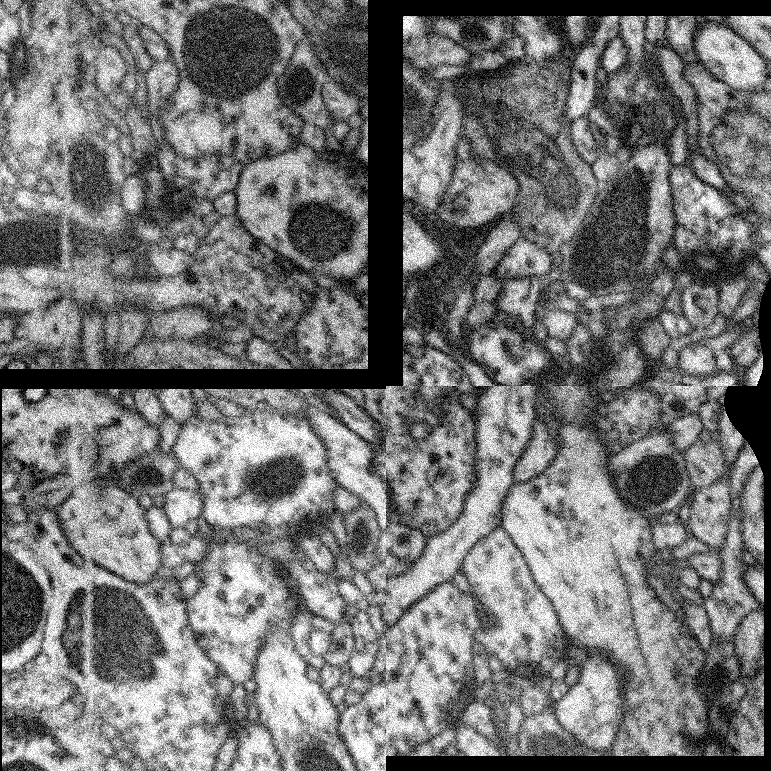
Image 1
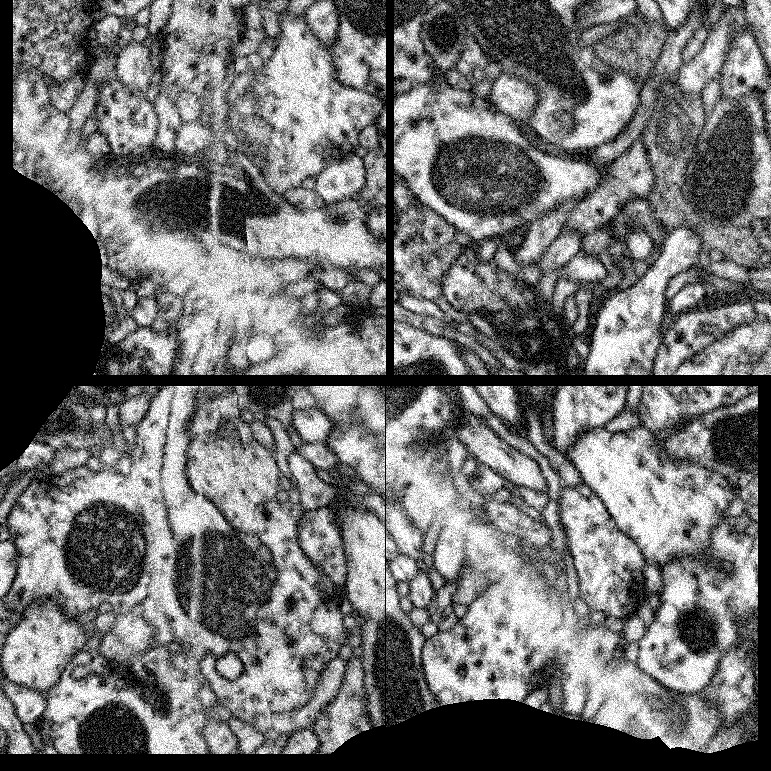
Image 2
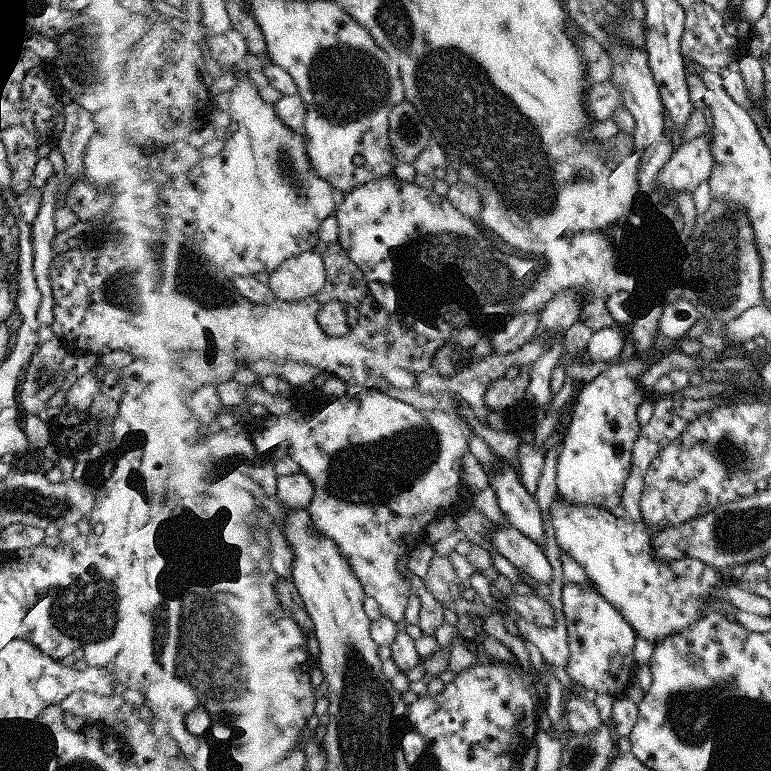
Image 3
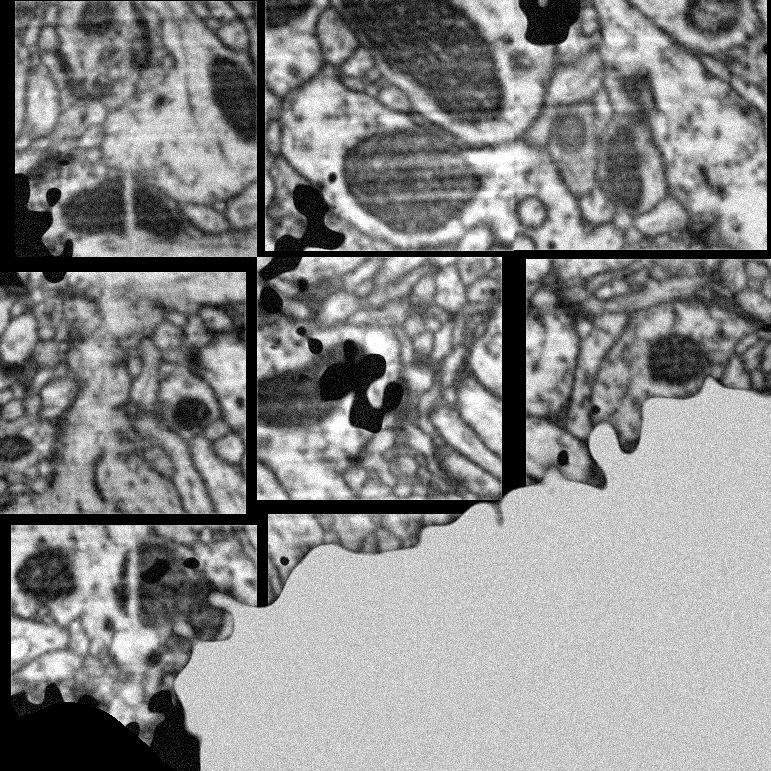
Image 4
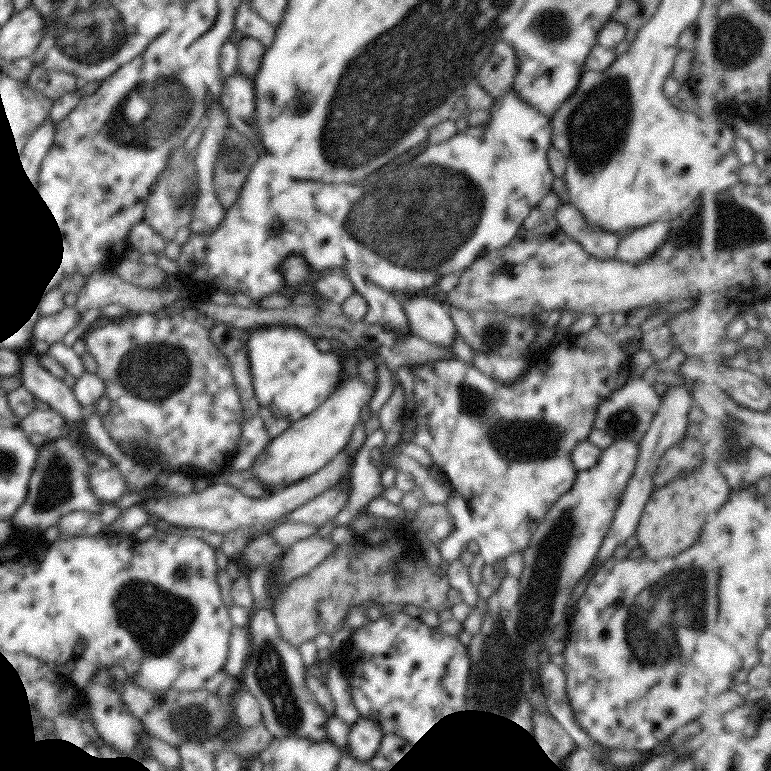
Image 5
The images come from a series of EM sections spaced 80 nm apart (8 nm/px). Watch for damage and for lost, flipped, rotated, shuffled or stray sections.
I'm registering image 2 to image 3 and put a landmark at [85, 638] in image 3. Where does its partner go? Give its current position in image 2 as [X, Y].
[109, 586]

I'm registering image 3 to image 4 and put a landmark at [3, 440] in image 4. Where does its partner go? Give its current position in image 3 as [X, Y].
[50, 497]

